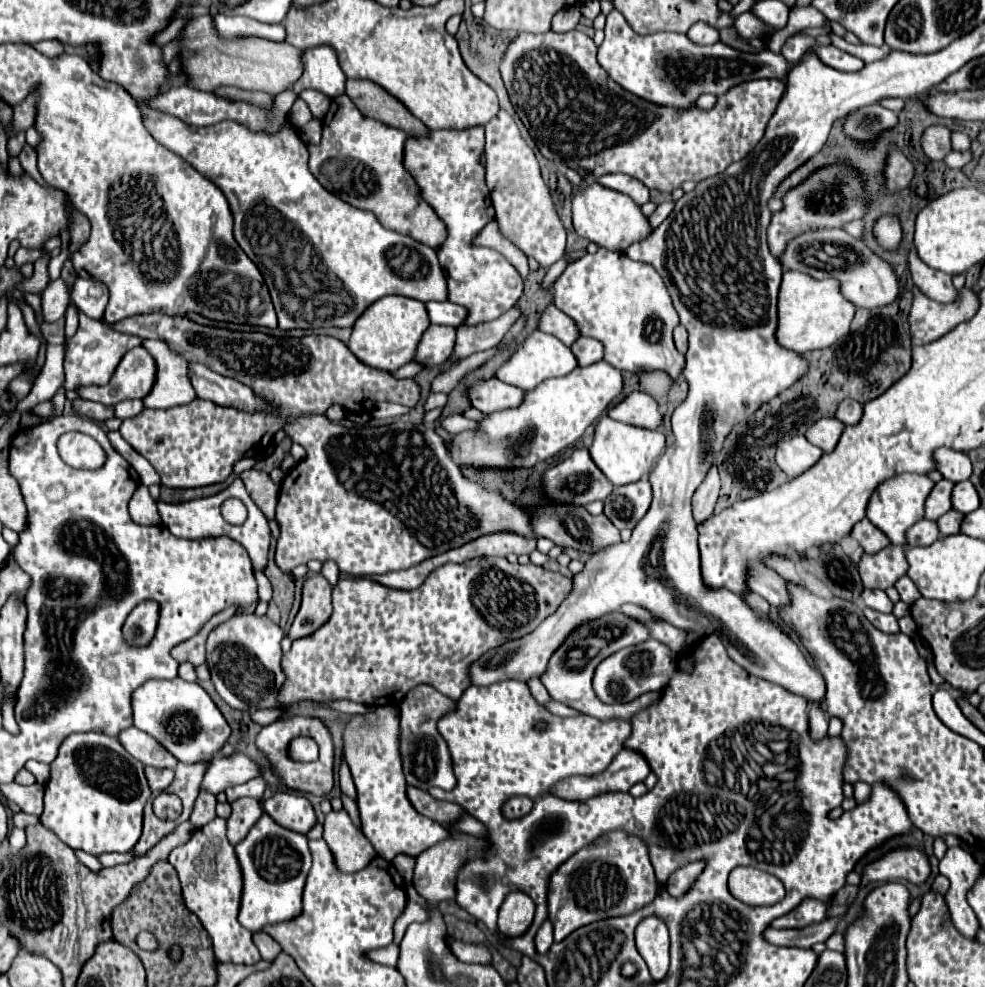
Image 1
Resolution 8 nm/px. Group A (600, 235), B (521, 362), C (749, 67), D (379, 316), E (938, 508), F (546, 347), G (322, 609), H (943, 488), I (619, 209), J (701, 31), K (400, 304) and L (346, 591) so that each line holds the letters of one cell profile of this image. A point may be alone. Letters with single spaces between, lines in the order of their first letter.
A I
B F
C
D K
E H
G
J
L

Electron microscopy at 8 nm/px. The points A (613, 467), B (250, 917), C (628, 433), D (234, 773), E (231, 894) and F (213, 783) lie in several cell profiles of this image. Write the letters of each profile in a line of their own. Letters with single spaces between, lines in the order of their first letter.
A C
B
D F
E

